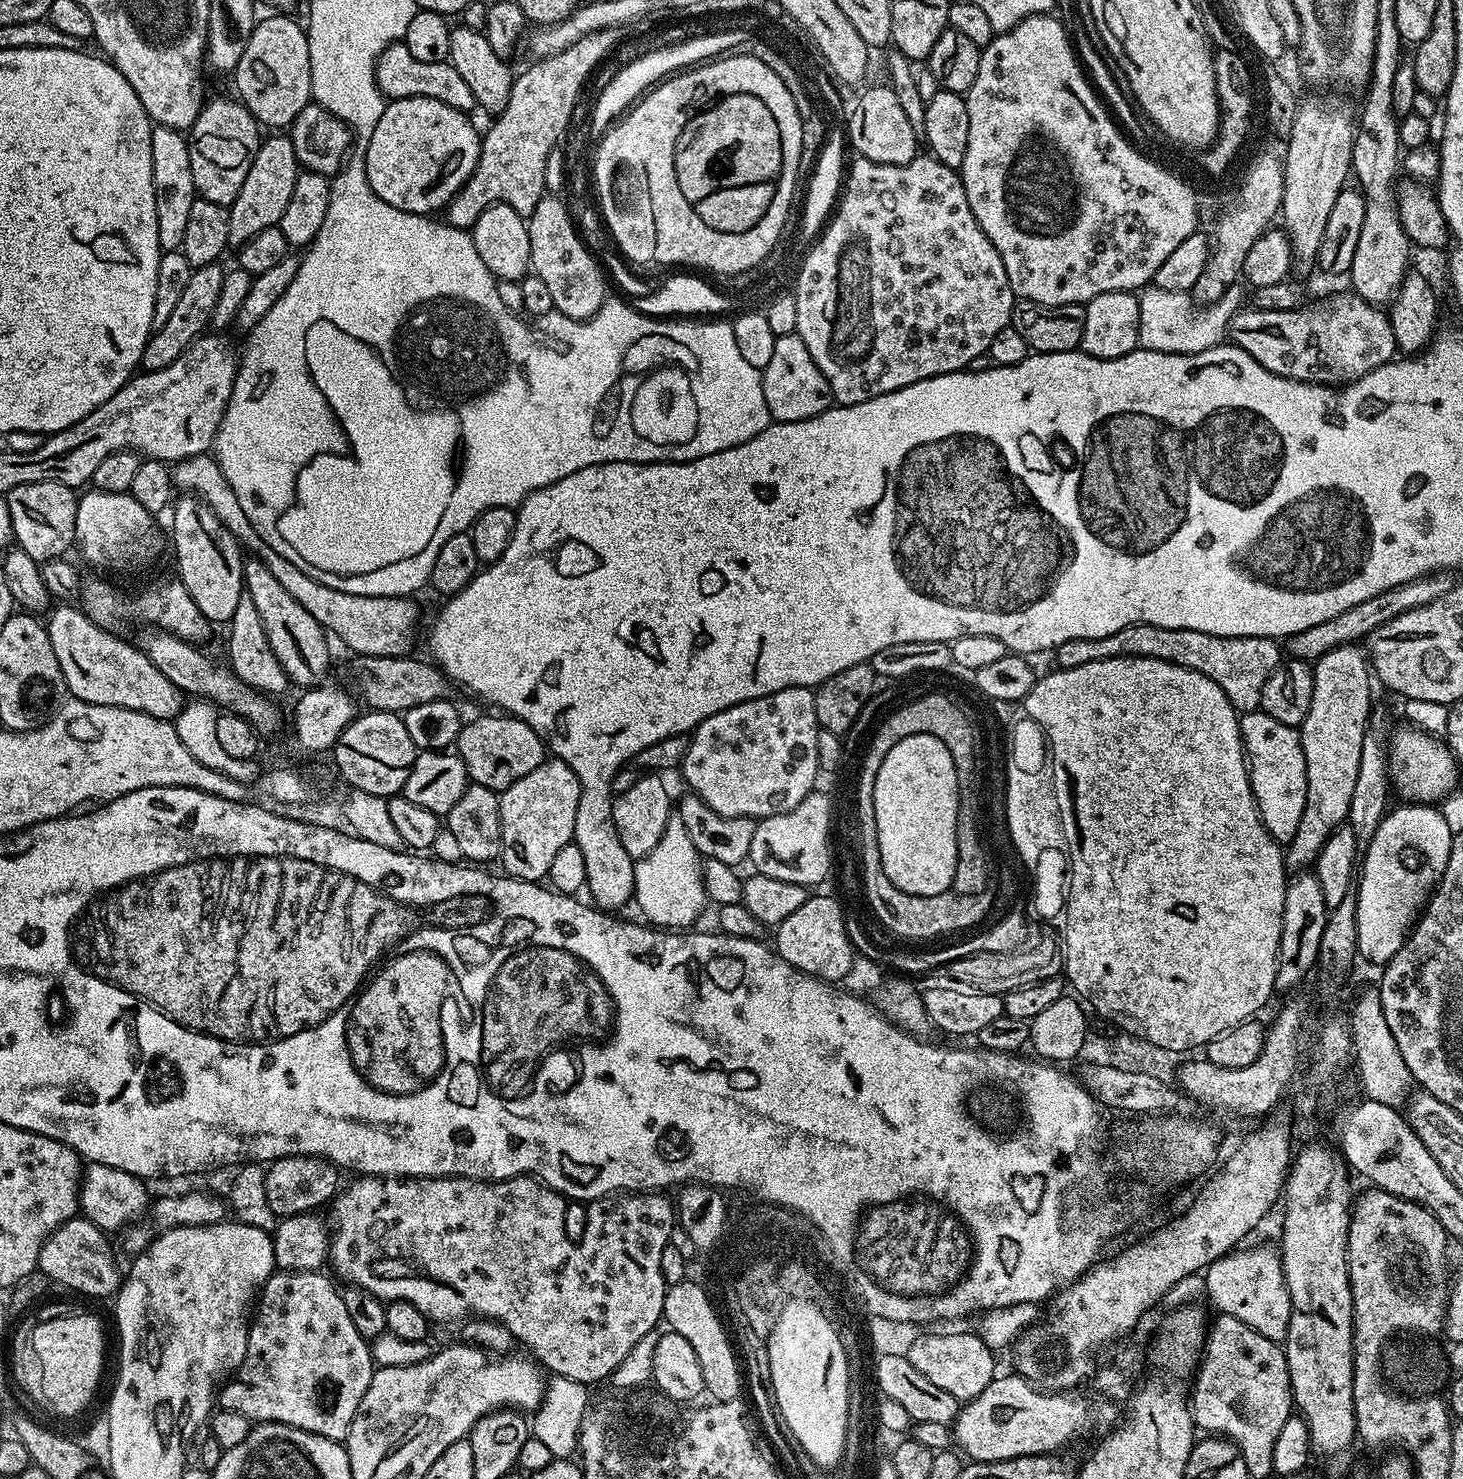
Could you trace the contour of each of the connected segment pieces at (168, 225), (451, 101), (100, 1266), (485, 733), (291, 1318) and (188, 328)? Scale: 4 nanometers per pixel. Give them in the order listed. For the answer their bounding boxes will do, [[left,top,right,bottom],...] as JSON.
[[150,127,197,252],[376,42,477,114],[39,1218,122,1297],[454,715,546,794],[219,1271,372,1441],[140,263,225,371]]

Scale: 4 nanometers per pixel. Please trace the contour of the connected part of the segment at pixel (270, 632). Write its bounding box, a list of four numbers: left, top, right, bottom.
[244,558,329,690]

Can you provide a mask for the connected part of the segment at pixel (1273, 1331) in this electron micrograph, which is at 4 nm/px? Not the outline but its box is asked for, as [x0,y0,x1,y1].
[1204,1247,1292,1342]

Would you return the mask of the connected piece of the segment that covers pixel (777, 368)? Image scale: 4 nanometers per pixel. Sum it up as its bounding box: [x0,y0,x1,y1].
[762,336,833,422]

